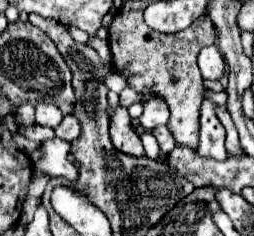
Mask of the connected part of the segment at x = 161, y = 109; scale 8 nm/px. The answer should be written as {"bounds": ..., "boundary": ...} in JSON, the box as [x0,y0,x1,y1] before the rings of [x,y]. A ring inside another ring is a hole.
{"bounds":[139,98,169,130],"boundary":[[[153,98],[145,104],[145,112],[143,116],[139,118],[139,124],[145,128],[145,130],[153,130],[161,124],[167,124],[169,120],[169,108],[165,104],[165,100],[161,98]]]}

